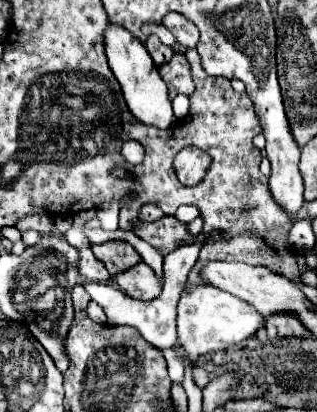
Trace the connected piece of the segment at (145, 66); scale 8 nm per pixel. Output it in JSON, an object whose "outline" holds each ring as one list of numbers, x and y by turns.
{"outline":[[107,24,105,32,103,32,103,42,105,42,105,56,109,62,109,68,121,84,123,98,125,98,131,114,137,120,151,124,151,126,157,126,157,128,169,128,171,124,175,124,175,114,171,110,167,86,161,80,157,66,153,64,149,52,145,50,145,44,139,42,125,28,119,28,119,24]]}

